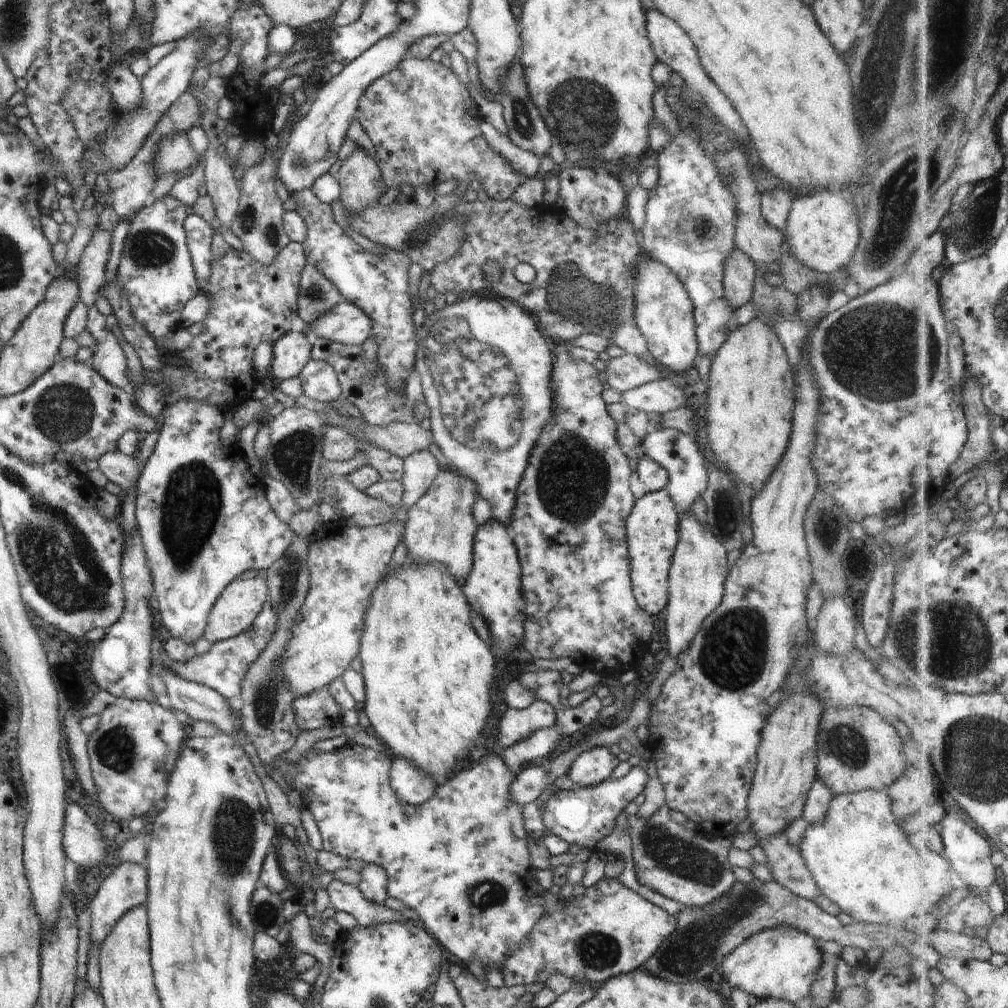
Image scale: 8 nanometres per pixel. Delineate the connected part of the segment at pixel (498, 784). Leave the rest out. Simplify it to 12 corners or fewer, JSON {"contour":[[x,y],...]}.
{"contour":[[346,744],[293,774],[323,849],[467,966],[544,912],[496,754],[421,805]]}

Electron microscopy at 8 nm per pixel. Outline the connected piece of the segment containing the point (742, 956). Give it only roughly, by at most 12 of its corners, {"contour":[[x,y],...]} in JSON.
{"contour":[[794,927],[767,928],[722,962],[732,987],[806,1000],[825,954]]}

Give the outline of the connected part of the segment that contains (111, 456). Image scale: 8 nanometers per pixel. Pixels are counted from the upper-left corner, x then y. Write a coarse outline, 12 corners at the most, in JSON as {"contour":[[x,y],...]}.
{"contour":[[118,449],[97,462],[124,496],[141,474],[137,458]]}

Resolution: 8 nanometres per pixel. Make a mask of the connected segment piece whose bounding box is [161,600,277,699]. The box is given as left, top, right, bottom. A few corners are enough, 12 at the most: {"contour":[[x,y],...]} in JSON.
{"contour":[[265,602],[246,632],[186,662],[162,648],[161,664],[225,699],[238,696],[248,669],[277,629]]}

